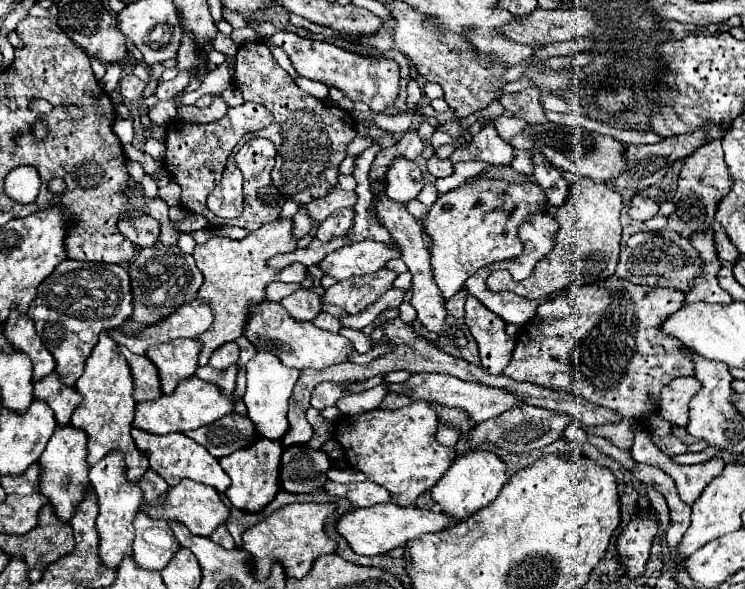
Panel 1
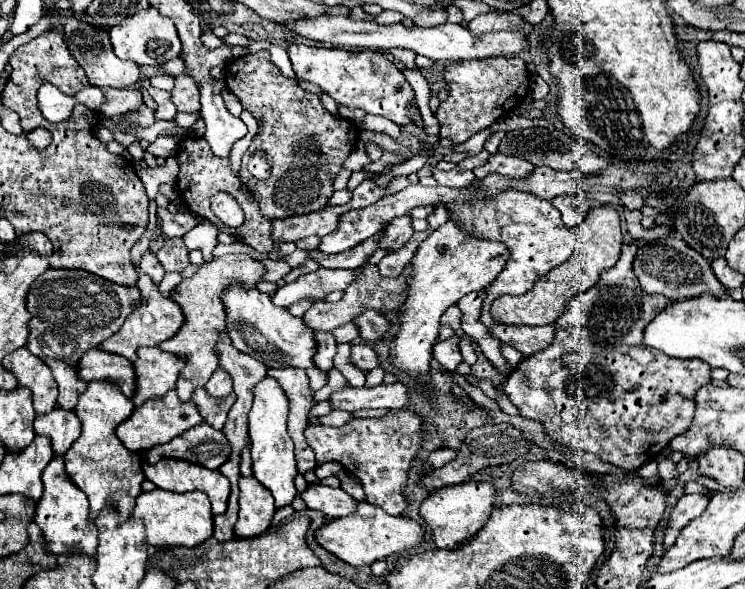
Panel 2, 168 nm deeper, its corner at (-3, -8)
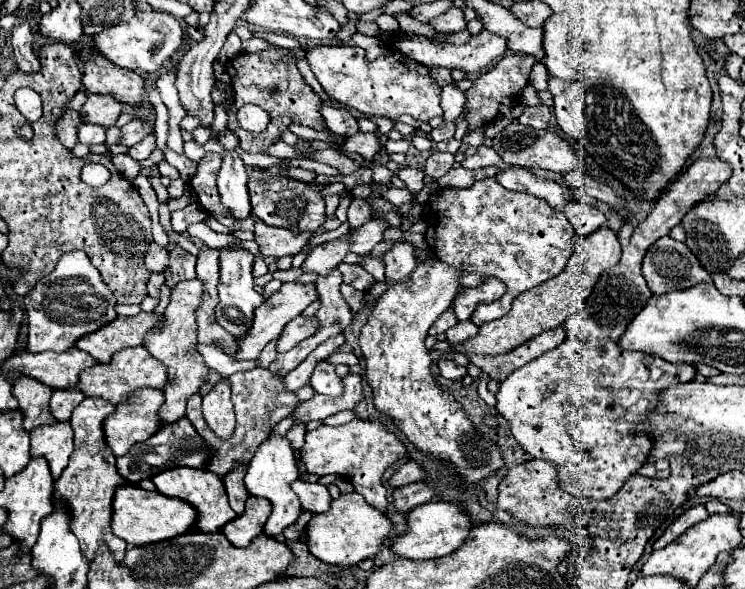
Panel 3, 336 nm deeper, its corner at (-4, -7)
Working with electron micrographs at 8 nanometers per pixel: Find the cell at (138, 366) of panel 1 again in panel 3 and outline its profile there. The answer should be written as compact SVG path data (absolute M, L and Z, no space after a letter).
M78 347L64 353L44 351L44 353L18 353L2 363L2 371L16 369L22 375L34 377L52 389L66 389L80 383L80 373L88 367L94 367L98 361Z

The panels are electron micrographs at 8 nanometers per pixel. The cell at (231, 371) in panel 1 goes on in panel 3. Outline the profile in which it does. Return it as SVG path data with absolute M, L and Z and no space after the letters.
M256 368L252 371L244 371L244 373L234 373L230 377L230 383L232 383L232 401L234 401L234 411L236 411L236 431L232 433L232 439L216 439L216 435L208 431L204 417L202 417L202 407L200 407L202 397L198 393L188 399L188 409L186 409L186 417L192 421L196 431L204 435L210 447L216 449L216 457L210 461L208 471L214 471L218 477L224 477L236 461L248 463L256 447L268 437L270 429L278 424L280 419L284 419L288 413L292 413L296 405L300 403L296 393L284 387L284 377L272 373L270 369Z

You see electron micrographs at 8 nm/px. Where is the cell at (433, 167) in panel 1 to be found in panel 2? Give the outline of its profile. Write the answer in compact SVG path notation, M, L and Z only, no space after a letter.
M433 168L433 178L447 188L467 188L467 184L471 184L475 176L471 170L461 170L461 168L453 168L449 172Z

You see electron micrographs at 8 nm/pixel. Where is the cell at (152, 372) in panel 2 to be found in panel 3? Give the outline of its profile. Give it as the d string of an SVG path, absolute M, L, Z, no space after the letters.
M130 347L130 349L118 351L110 363L100 363L100 365L80 373L78 389L84 395L102 397L102 399L108 399L114 405L118 405L118 403L124 403L136 389L142 389L142 387L164 389L166 385L168 385L168 367L164 367L156 357L148 355L148 351L144 347Z

